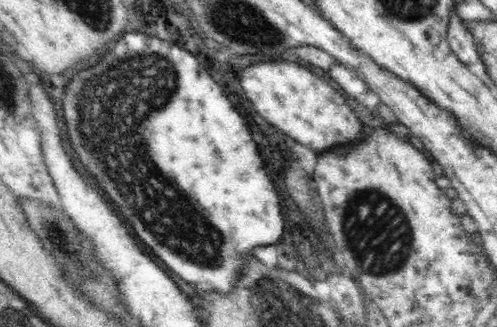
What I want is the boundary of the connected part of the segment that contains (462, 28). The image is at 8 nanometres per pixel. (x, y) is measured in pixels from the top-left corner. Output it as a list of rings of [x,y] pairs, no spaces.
[[[452,11],[448,23],[447,39],[452,52],[462,63],[468,65],[480,60],[476,42],[467,26],[468,22],[462,19],[456,11]]]

